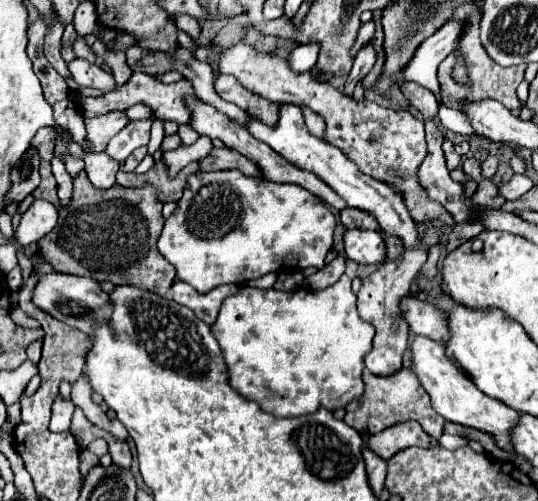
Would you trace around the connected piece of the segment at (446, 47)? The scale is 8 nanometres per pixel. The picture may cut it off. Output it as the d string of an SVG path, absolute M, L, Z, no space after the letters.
M458 21L446 23L442 29L438 29L434 35L430 35L418 45L418 49L414 51L414 57L400 71L402 79L414 81L430 89L436 95L439 106L441 96L436 69L442 63L442 59L454 49L454 45L458 43L458 37L460 37L460 23Z

